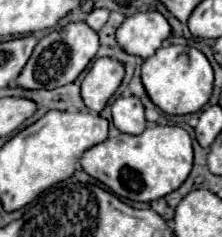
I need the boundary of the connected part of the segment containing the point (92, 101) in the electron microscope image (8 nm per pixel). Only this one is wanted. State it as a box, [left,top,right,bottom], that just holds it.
[82,58,124,112]

